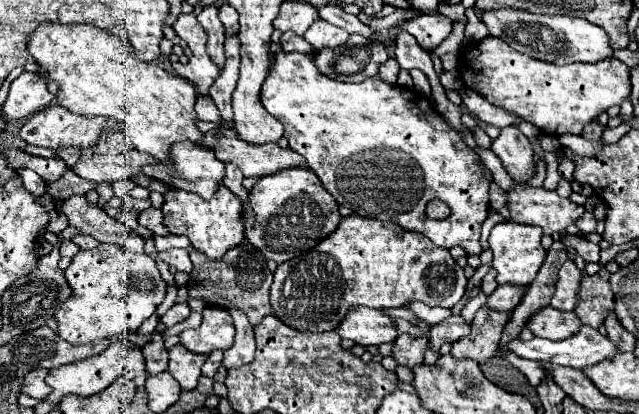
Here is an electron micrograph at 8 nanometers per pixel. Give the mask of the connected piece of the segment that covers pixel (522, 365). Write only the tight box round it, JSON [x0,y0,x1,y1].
[504,354,544,388]

